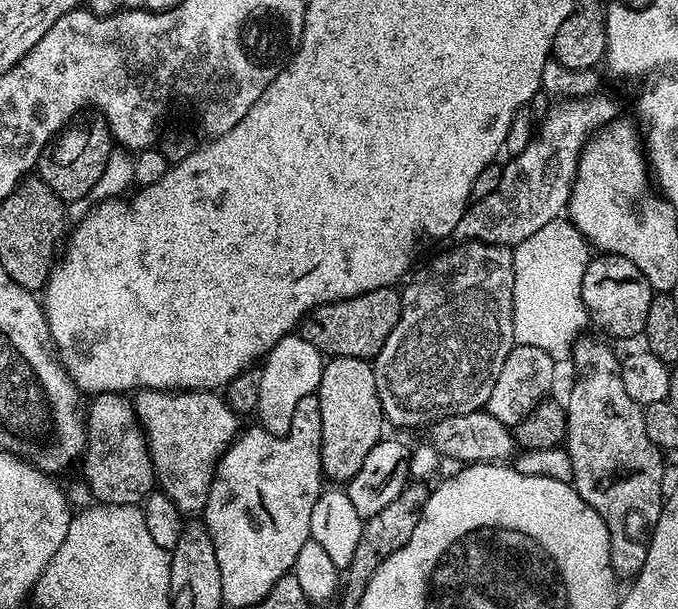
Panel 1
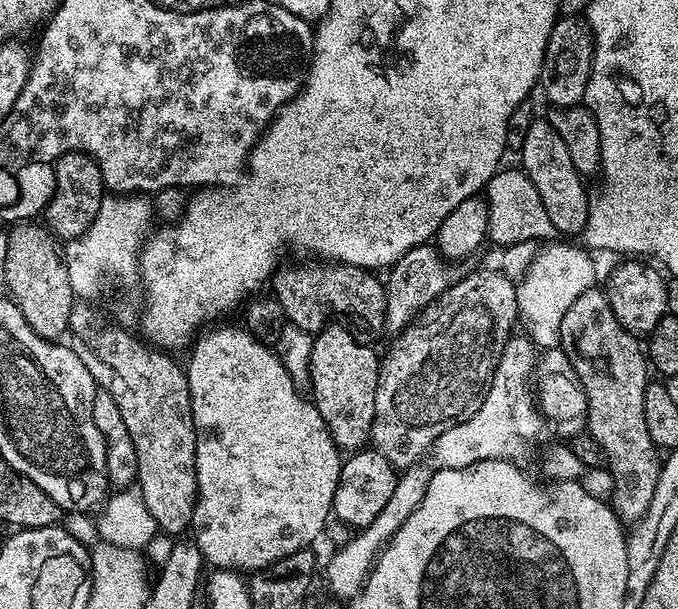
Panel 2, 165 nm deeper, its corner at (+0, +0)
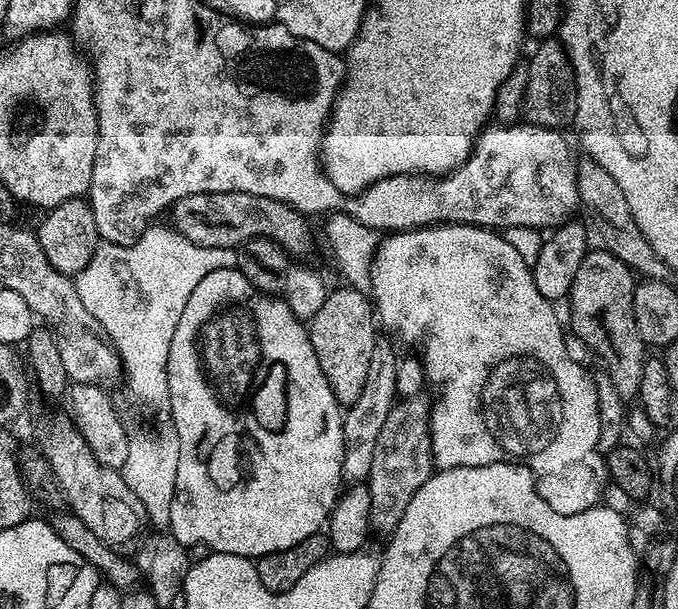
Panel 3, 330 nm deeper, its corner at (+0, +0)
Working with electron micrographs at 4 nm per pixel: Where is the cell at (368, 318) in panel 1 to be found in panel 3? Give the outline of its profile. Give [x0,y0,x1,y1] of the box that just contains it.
[170,192,312,252]

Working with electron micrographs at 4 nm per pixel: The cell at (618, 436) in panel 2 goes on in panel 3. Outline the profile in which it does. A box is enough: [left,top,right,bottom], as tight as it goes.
[570,250,646,402]

